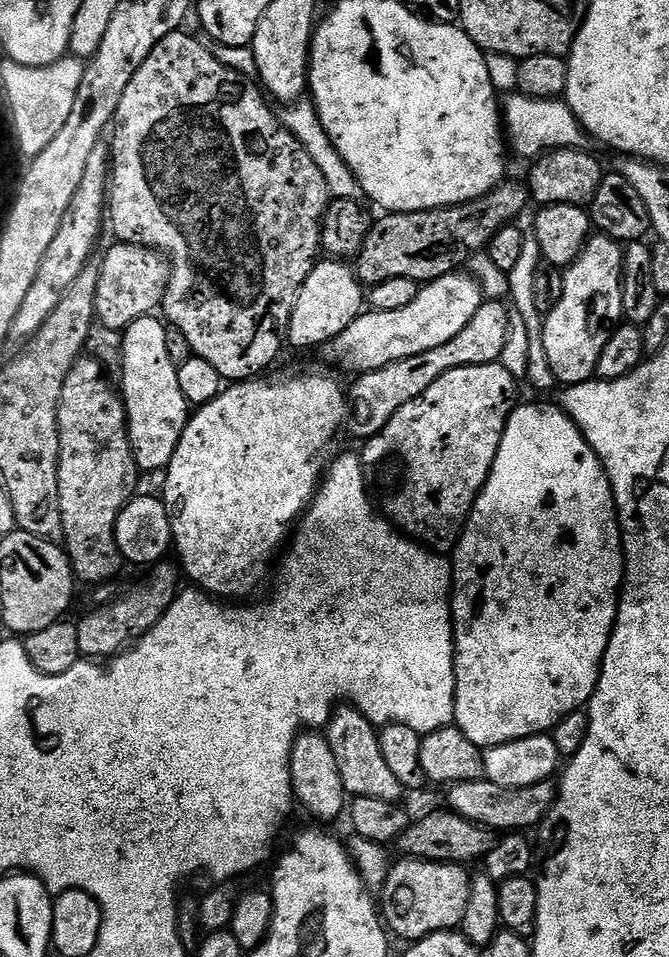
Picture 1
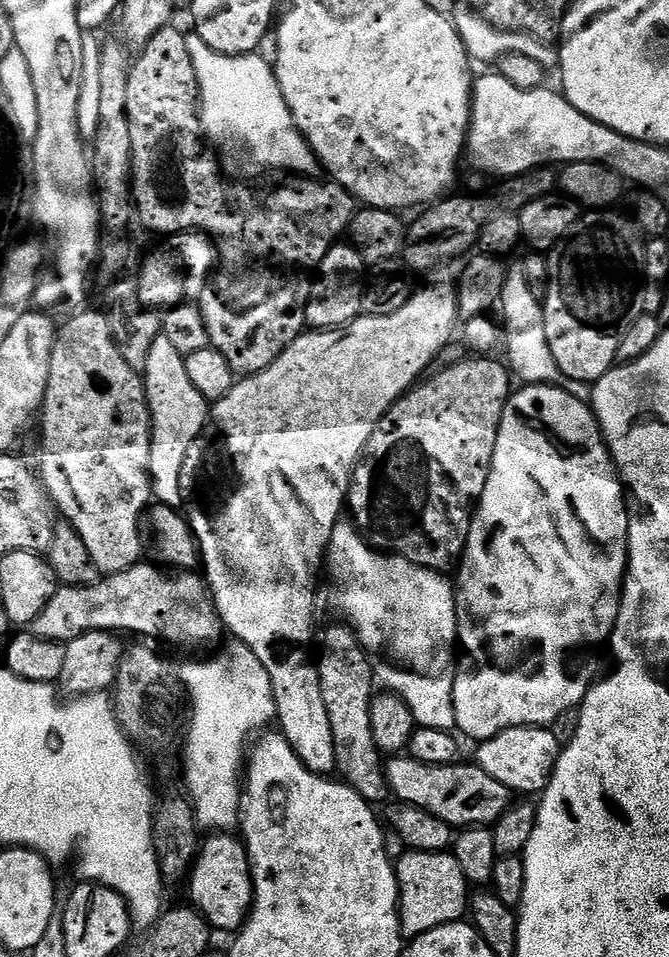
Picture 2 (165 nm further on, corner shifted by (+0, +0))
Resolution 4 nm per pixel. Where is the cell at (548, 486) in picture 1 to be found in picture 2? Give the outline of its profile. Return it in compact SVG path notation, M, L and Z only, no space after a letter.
M529 384L521 389L521 392L513 391L504 405L494 446L492 468L488 471L486 486L471 513L462 555L458 560L460 573L457 574L456 580L454 579L456 635L459 647L464 647L484 667L472 668L469 672L457 671L452 687L452 709L456 719L454 728L461 737L469 736L470 739L476 740L475 742L489 740L502 730L511 728L543 728L555 725L554 722L560 715L561 719L583 702L593 679L592 663L596 660L596 647L611 637L616 625L620 609L620 589L626 575L626 493L623 484L620 483L616 465L612 462L612 456L608 453L608 446L598 431L591 407L585 401L574 398L561 388L554 388L550 384Z

